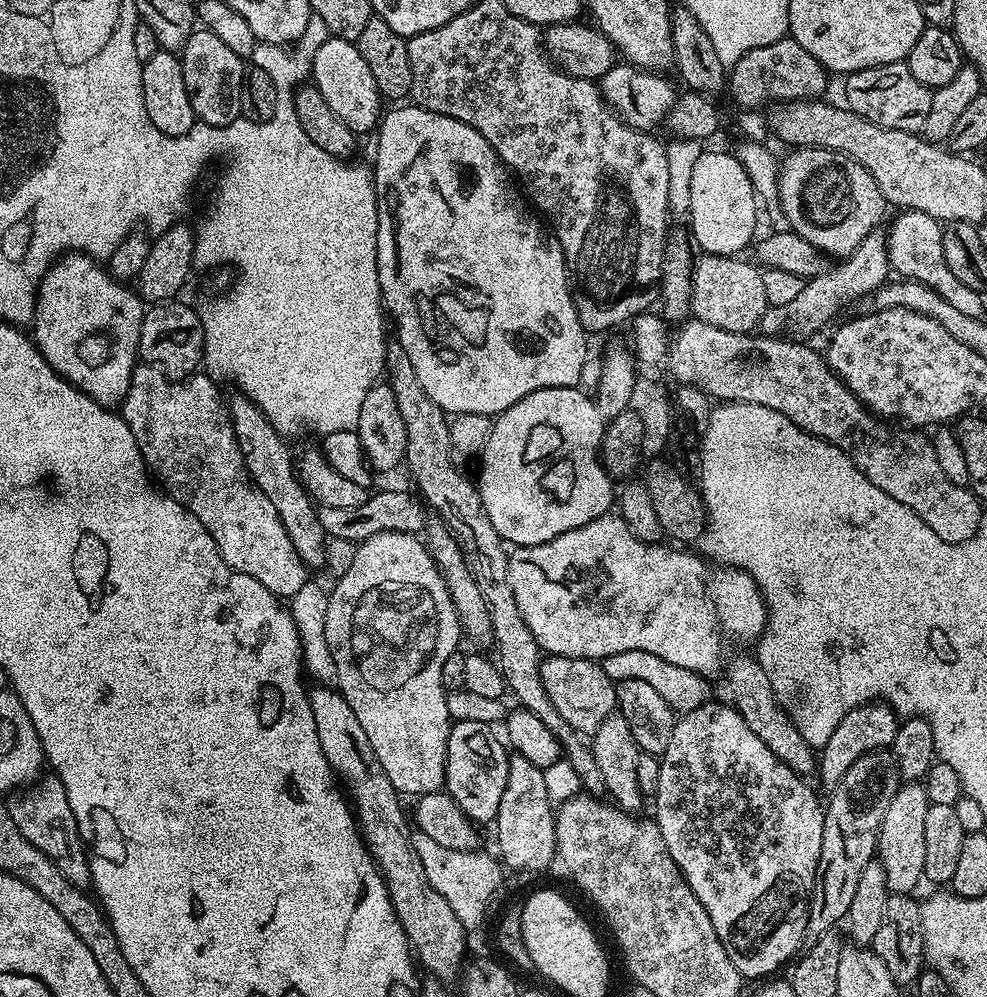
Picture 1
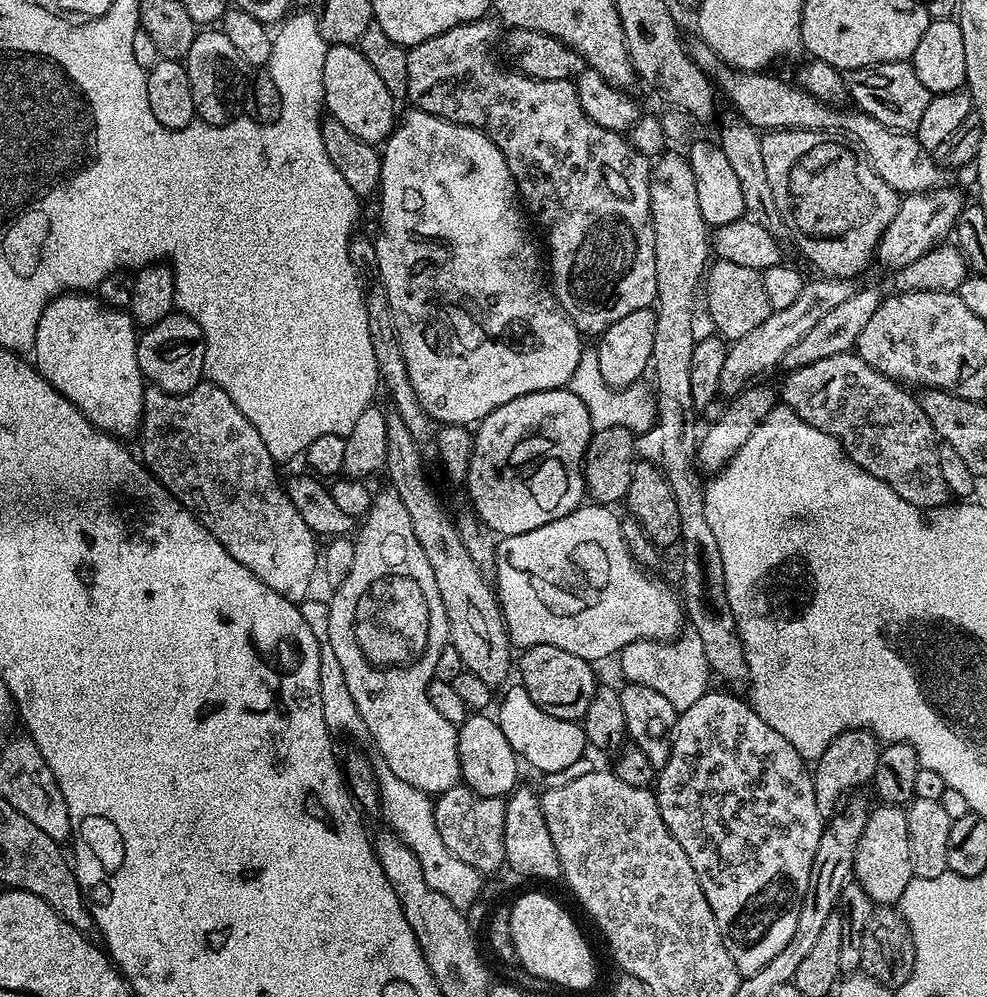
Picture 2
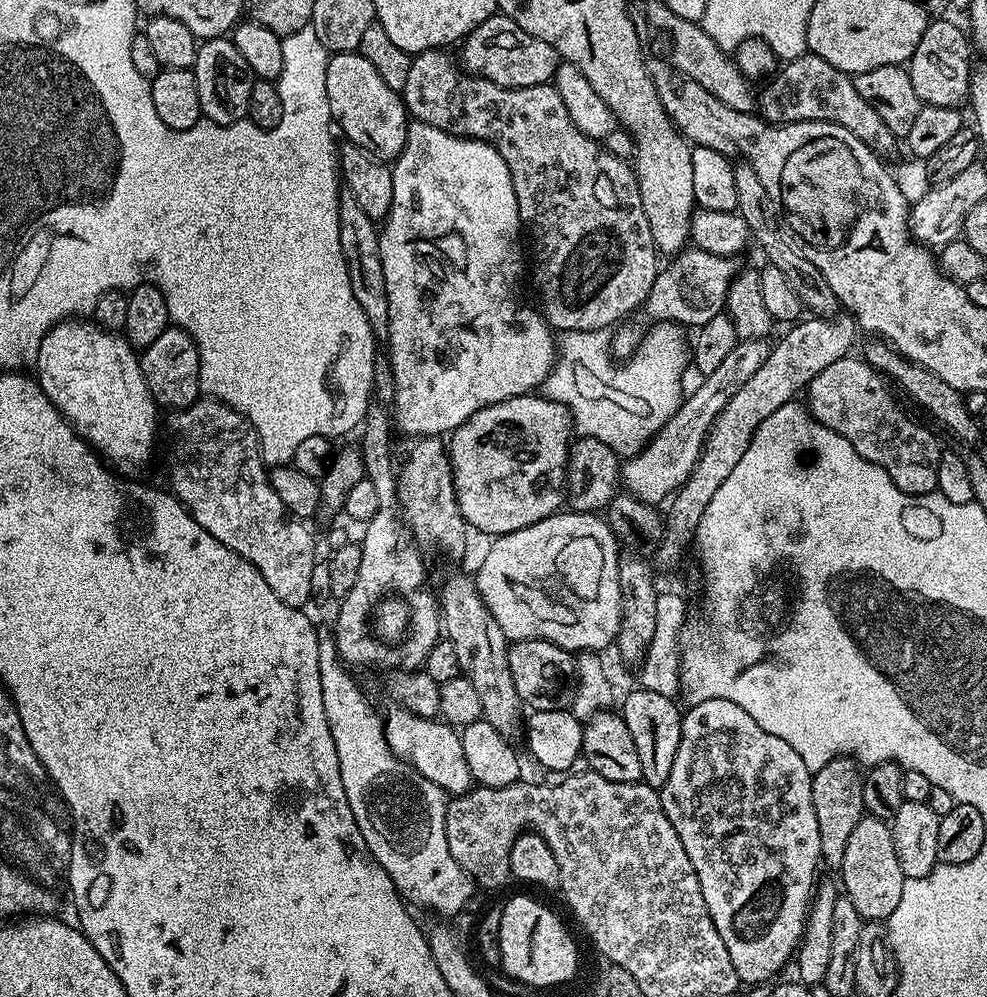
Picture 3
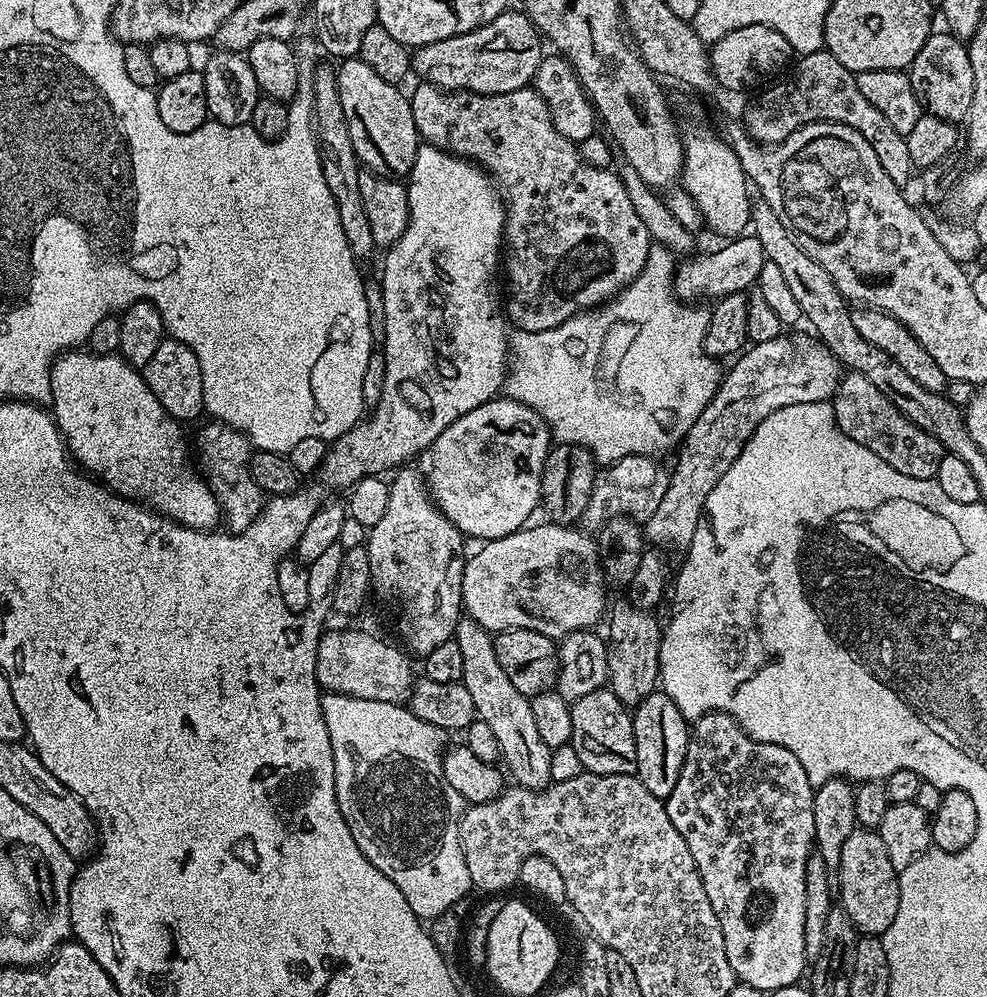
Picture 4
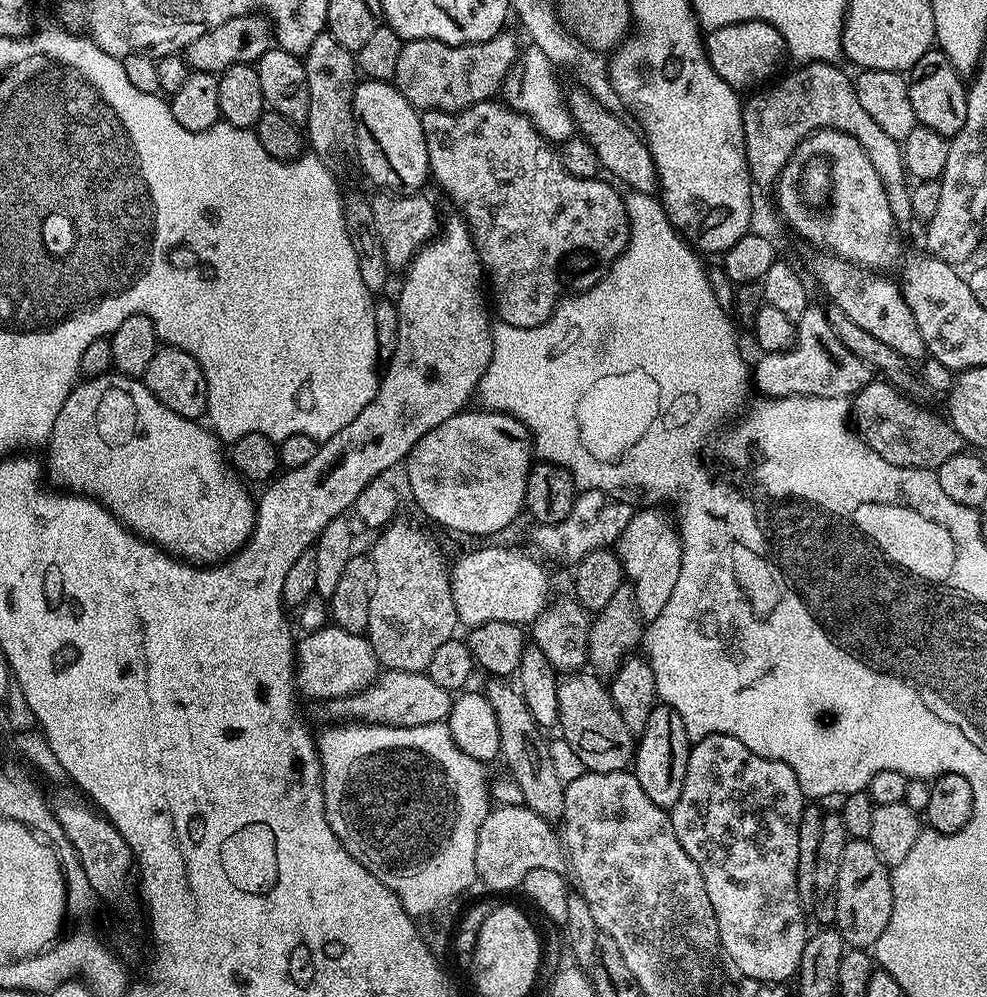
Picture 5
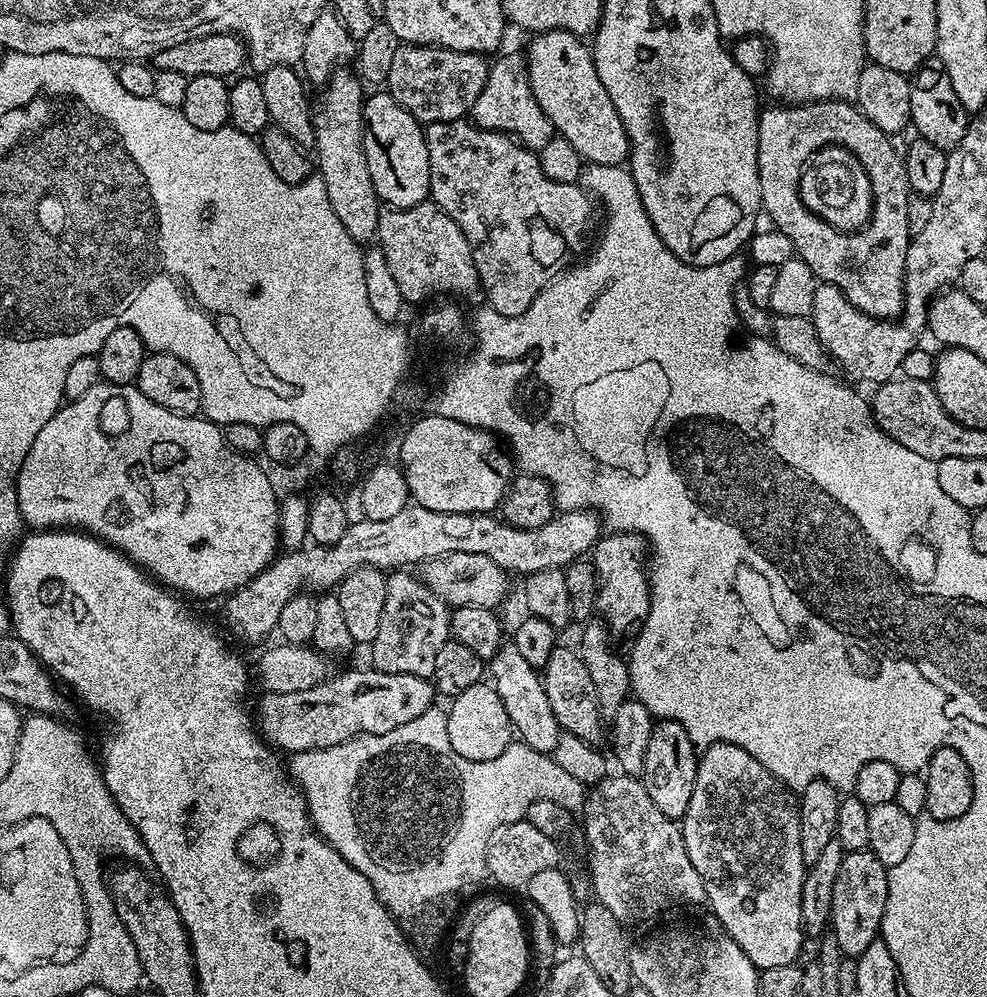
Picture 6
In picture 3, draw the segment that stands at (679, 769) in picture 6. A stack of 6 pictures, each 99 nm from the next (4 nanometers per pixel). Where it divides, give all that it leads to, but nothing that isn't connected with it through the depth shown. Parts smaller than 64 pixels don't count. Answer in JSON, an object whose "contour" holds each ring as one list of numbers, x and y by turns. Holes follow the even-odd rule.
{"contour":[[641,686,634,688,624,700,622,715,626,726,630,726,630,738,634,738,634,746,638,746,643,783,659,790,666,778,670,778,670,766,674,766,674,758,678,754,682,708,671,696,656,694]]}

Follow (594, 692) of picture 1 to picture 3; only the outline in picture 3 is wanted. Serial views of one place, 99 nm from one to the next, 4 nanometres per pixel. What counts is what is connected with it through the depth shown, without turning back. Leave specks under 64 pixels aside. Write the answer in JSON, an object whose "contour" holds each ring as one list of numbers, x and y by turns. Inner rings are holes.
{"contour":[[517,640,509,647,508,654,510,676,524,706,538,712,571,709,576,693,576,662,573,653,562,646,554,646,554,642]]}

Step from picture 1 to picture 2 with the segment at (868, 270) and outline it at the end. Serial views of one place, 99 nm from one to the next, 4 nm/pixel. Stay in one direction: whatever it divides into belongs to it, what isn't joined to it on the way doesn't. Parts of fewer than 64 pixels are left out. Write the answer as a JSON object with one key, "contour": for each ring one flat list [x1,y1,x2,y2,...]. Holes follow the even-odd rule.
{"contour":[[941,186,930,192,907,193,901,199,890,226,886,226,882,234,875,259,881,260,888,270,895,270,922,258,931,248,953,235,961,207,962,199,960,200,960,192,956,188],[809,279,805,283,802,294,798,294,797,300,790,306,786,306,786,310,771,312,766,318,766,322,762,322,762,326,757,326,755,330,750,330,750,334,746,334,746,338,731,341,726,354,726,362,722,362,722,374,718,389,721,397,723,395,724,398,737,396,738,393,744,391,750,381,753,381,750,379,754,376,766,371,767,368,774,367,775,364,779,365,784,359,786,350,790,350,790,346,802,342,802,338,806,338,807,331,815,323,821,318,826,318,826,314,830,314,830,310,834,310,834,306,846,302,846,298,850,298,853,294,854,285,852,285,851,279,816,279,820,280]]}

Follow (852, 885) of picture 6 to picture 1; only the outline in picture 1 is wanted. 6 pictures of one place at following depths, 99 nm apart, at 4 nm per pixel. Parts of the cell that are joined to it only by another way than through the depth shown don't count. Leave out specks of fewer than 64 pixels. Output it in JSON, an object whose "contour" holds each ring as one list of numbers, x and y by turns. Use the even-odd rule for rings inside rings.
{"contour":[[904,782,894,794,876,843,876,856,886,874,886,886,892,894,912,894,924,880,926,866,926,810,929,802,923,783]]}

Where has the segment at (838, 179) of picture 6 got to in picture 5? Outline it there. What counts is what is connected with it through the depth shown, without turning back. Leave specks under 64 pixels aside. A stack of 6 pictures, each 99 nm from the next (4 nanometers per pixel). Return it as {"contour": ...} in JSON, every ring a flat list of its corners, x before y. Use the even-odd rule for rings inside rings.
{"contour":[[823,128,821,132,814,132,807,136,802,143,796,148,796,152,788,160,788,165,780,172,780,177,777,178,774,185,774,193,776,192,776,204,780,207,780,212,784,215,784,220,804,239,816,247,816,250,825,244,827,251,833,256,838,256,842,260,850,260,853,264,859,264,862,268,869,270,888,270,888,267,896,260,896,255,900,252,900,236,898,225,894,214,890,210,890,198,886,194,886,186,882,186,882,178,878,178,878,170,874,170,874,166,870,163,870,158,866,154,866,150,862,150,862,146,850,134,839,132,833,128]]}

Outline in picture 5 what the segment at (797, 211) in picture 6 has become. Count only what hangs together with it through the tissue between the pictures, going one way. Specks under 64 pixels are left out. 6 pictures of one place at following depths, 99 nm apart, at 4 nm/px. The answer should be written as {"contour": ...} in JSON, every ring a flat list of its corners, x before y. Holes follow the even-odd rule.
{"contour":[[814,60,796,66,789,76,781,75,771,86,757,91,743,105,744,109,744,149,748,173,752,175,757,189,771,189,780,172,788,165,789,158,807,136,821,132,823,128,833,128,850,134,866,150,866,154,886,186,890,198,890,210,897,225,913,223,910,206,910,177,904,168,904,149,901,141,890,138,890,134,870,118,870,113,858,102,856,86,851,75,840,69,841,65,827,60],[816,254,812,260,812,272,816,275,821,288,832,299,831,303,840,308,842,314,850,318,850,322,862,326,866,334,874,334,878,342,886,342,890,350,902,354,910,362,925,359,926,349,922,330,918,330,918,322,914,322,914,314,900,290,899,283,893,277,891,280,888,274,862,268,859,264,853,264,850,260,842,260,831,254]]}

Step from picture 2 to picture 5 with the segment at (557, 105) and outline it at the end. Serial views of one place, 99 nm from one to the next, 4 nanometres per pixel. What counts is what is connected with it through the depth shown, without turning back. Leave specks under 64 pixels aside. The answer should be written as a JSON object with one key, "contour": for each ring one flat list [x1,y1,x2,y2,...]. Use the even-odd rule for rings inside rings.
{"contour":[[493,98,461,112,425,112,420,121,422,134,426,134,431,179,452,199,453,206,460,208,459,215,468,225,490,285,495,315,500,315,503,323,519,328,542,326,562,299,560,280,572,284,573,293,590,290,626,250,630,221,624,196,616,193,607,179,574,178,574,174,564,169,559,151,538,134,530,118]]}

